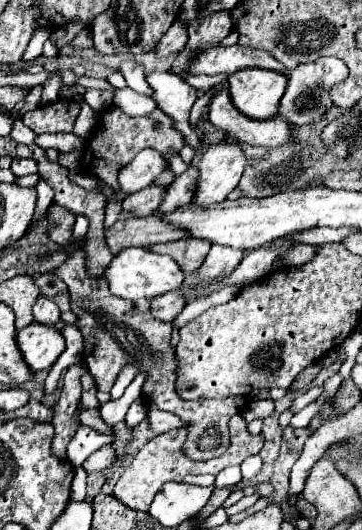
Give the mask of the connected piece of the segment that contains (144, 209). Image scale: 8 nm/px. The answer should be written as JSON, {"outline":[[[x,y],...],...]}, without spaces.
{"outline":[[[159,185],[145,187],[145,189],[129,195],[123,201],[123,211],[133,211],[137,217],[151,215],[157,211],[159,203],[163,203],[165,193],[167,193],[167,187],[159,187]]]}

